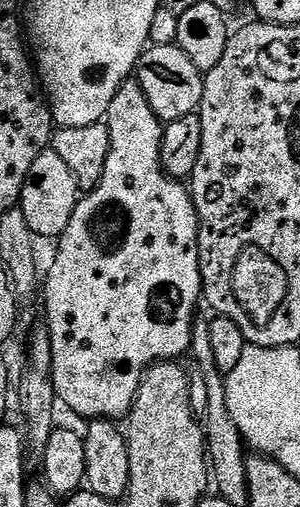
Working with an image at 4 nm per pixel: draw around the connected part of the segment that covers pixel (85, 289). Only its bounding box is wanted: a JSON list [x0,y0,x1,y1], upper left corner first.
[44,79,203,419]

